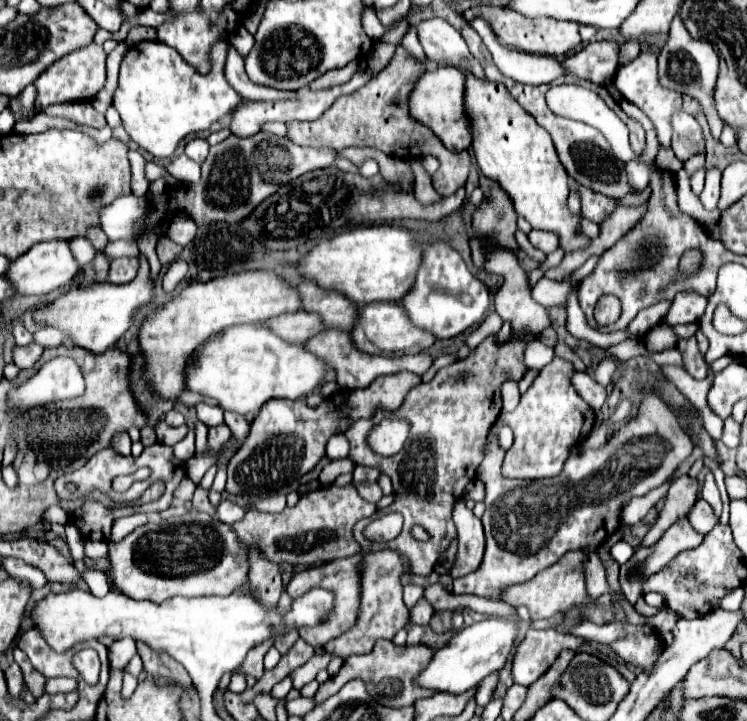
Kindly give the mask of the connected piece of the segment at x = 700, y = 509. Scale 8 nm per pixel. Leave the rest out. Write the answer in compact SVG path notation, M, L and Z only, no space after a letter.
M698 500L698 502L694 504L694 508L692 508L692 512L688 514L688 518L690 518L690 524L692 524L700 534L712 532L712 528L720 522L720 520L716 518L712 506L710 506L708 502L704 502L704 500Z

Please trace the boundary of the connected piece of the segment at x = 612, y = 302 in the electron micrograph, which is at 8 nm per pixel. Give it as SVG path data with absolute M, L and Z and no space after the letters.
M602 296L598 300L598 304L596 304L594 316L596 316L596 322L602 324L602 326L616 322L618 316L620 316L620 302L618 302L618 298L616 296Z

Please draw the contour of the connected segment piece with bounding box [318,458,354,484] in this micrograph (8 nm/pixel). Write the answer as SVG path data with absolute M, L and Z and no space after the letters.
M348 458L332 460L332 462L328 462L328 464L322 468L318 480L320 480L322 484L332 484L340 474L346 474L346 472L352 472L352 470L354 470L354 464L352 464Z

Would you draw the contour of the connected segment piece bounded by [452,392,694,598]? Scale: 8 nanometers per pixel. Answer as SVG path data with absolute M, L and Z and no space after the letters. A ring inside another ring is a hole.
M648 392L636 420L616 432L600 450L570 456L562 474L552 480L530 480L528 486L514 486L504 476L478 476L486 486L486 512L482 516L486 554L474 574L454 580L452 592L490 598L504 586L534 578L540 570L556 564L568 550L586 550L588 594L594 598L608 594L604 566L594 550L620 528L620 506L664 484L692 450L694 444L682 432L674 414L658 396ZM520 496L522 502L512 502Z

